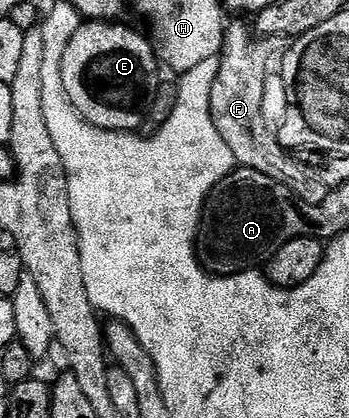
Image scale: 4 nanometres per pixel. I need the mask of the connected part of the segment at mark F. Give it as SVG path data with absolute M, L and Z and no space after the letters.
M243 23L226 24L223 32L223 49L219 52L219 68L217 69L217 81L213 81L211 90L211 116L213 125L221 137L225 137L225 145L233 153L236 164L247 169L261 169L266 175L273 176L281 185L285 185L291 190L291 194L303 203L321 205L325 201L329 188L325 181L321 181L321 173L311 166L310 162L298 163L294 159L292 152L279 144L278 138L267 128L267 123L263 120L263 98L267 95L267 66L271 63L271 58L275 55L276 44L266 37L253 37L250 26Z

